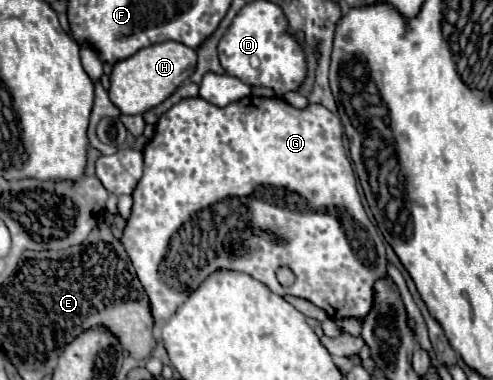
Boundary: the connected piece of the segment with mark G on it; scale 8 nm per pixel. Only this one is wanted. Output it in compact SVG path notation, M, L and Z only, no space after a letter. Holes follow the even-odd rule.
M200 96L198 98L186 98L186 100L178 102L178 104L174 104L168 112L164 112L160 116L160 120L156 124L154 140L150 138L150 142L144 148L144 174L142 174L138 186L132 192L132 200L134 200L132 214L126 220L126 228L124 228L124 234L122 234L122 244L124 244L124 248L126 248L128 256L130 256L130 262L132 262L134 270L136 270L136 276L138 276L140 284L144 286L144 292L148 294L150 312L152 312L152 318L154 318L154 330L156 332L176 312L176 308L182 306L182 302L190 296L190 292L194 288L198 288L198 284L208 274L212 274L214 270L220 270L220 268L242 270L246 274L254 276L256 280L264 282L272 292L276 292L280 296L290 294L290 296L306 298L312 304L316 304L322 310L326 310L326 314L330 318L334 318L334 320L336 318L350 318L350 316L364 318L370 312L370 308L372 308L372 298L374 298L374 288L372 286L376 282L376 278L386 276L386 250L384 250L384 242L382 242L376 226L366 216L366 210L364 210L364 206L360 202L360 196L358 196L358 190L356 190L354 170L350 166L348 154L346 154L344 142L342 142L340 120L330 110L326 110L320 104L310 104L308 108L298 110L298 108L290 106L288 102L274 100L274 98L262 98L262 96L242 98L242 100L238 100L238 102L234 102L234 104L226 106L226 108L218 108L218 106L202 100ZM322 244L342 244L342 246L334 246L336 250L332 252L332 256L328 258L328 254L324 254L324 260L322 260ZM280 266L292 268L292 272L296 274L296 284L284 288L276 280L274 272Z

